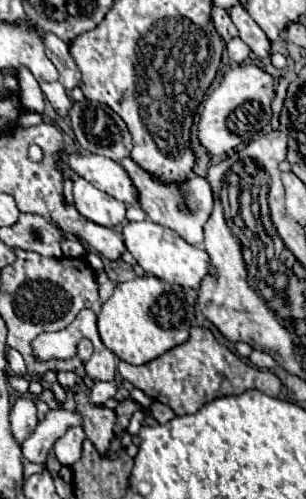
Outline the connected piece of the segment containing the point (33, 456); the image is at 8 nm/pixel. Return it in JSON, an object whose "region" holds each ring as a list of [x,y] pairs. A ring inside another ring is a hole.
{"region":[[[48,410],[46,416],[38,422],[32,436],[22,444],[24,460],[44,464],[54,442],[72,426],[82,426],[82,416],[76,410]]]}

